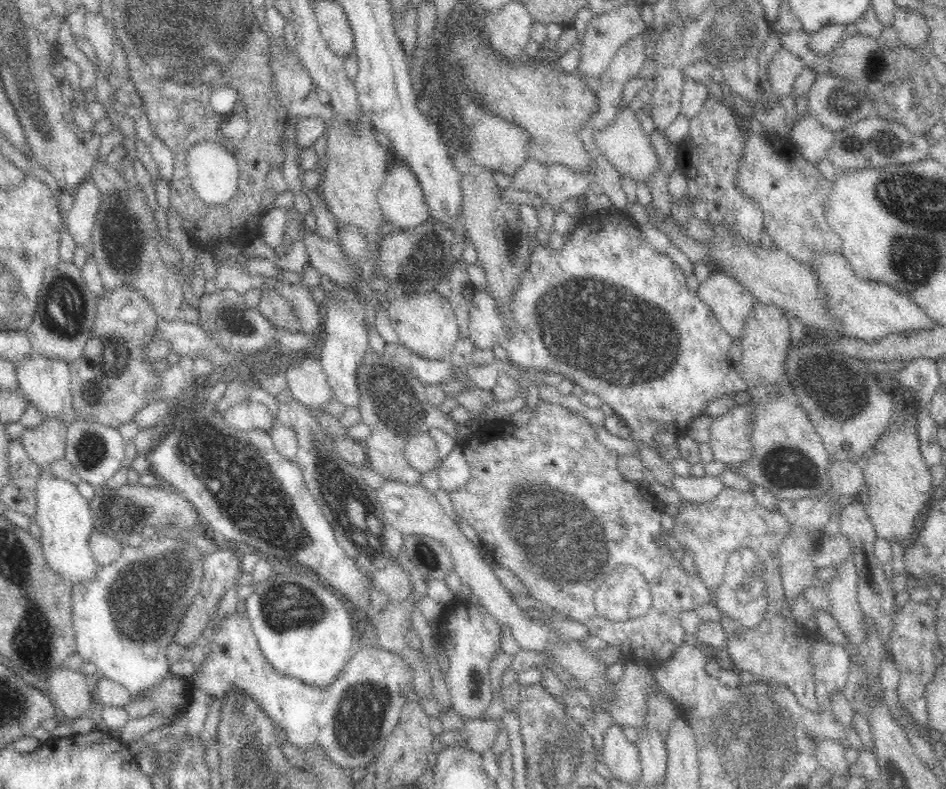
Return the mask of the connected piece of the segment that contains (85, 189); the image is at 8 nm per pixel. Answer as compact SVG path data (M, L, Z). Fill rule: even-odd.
M90 180L83 183L72 194L74 204L66 212L65 224L76 247L85 248L91 242L91 230L94 228L96 213L103 198L97 186Z

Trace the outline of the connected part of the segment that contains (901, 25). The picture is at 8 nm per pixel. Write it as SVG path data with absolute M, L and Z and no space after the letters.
M897 7L893 29L900 42L910 48L924 41L928 34L924 13L914 8Z

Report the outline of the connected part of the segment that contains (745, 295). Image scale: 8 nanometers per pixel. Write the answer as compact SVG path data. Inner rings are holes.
M712 271L699 284L696 295L710 309L724 332L738 342L742 325L756 301L751 292L731 276Z

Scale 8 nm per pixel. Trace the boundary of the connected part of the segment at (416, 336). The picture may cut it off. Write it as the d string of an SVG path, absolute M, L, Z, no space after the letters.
M429 290L418 294L396 293L390 298L386 306L387 314L402 345L427 359L449 356L460 333L456 315L446 296L436 290Z

